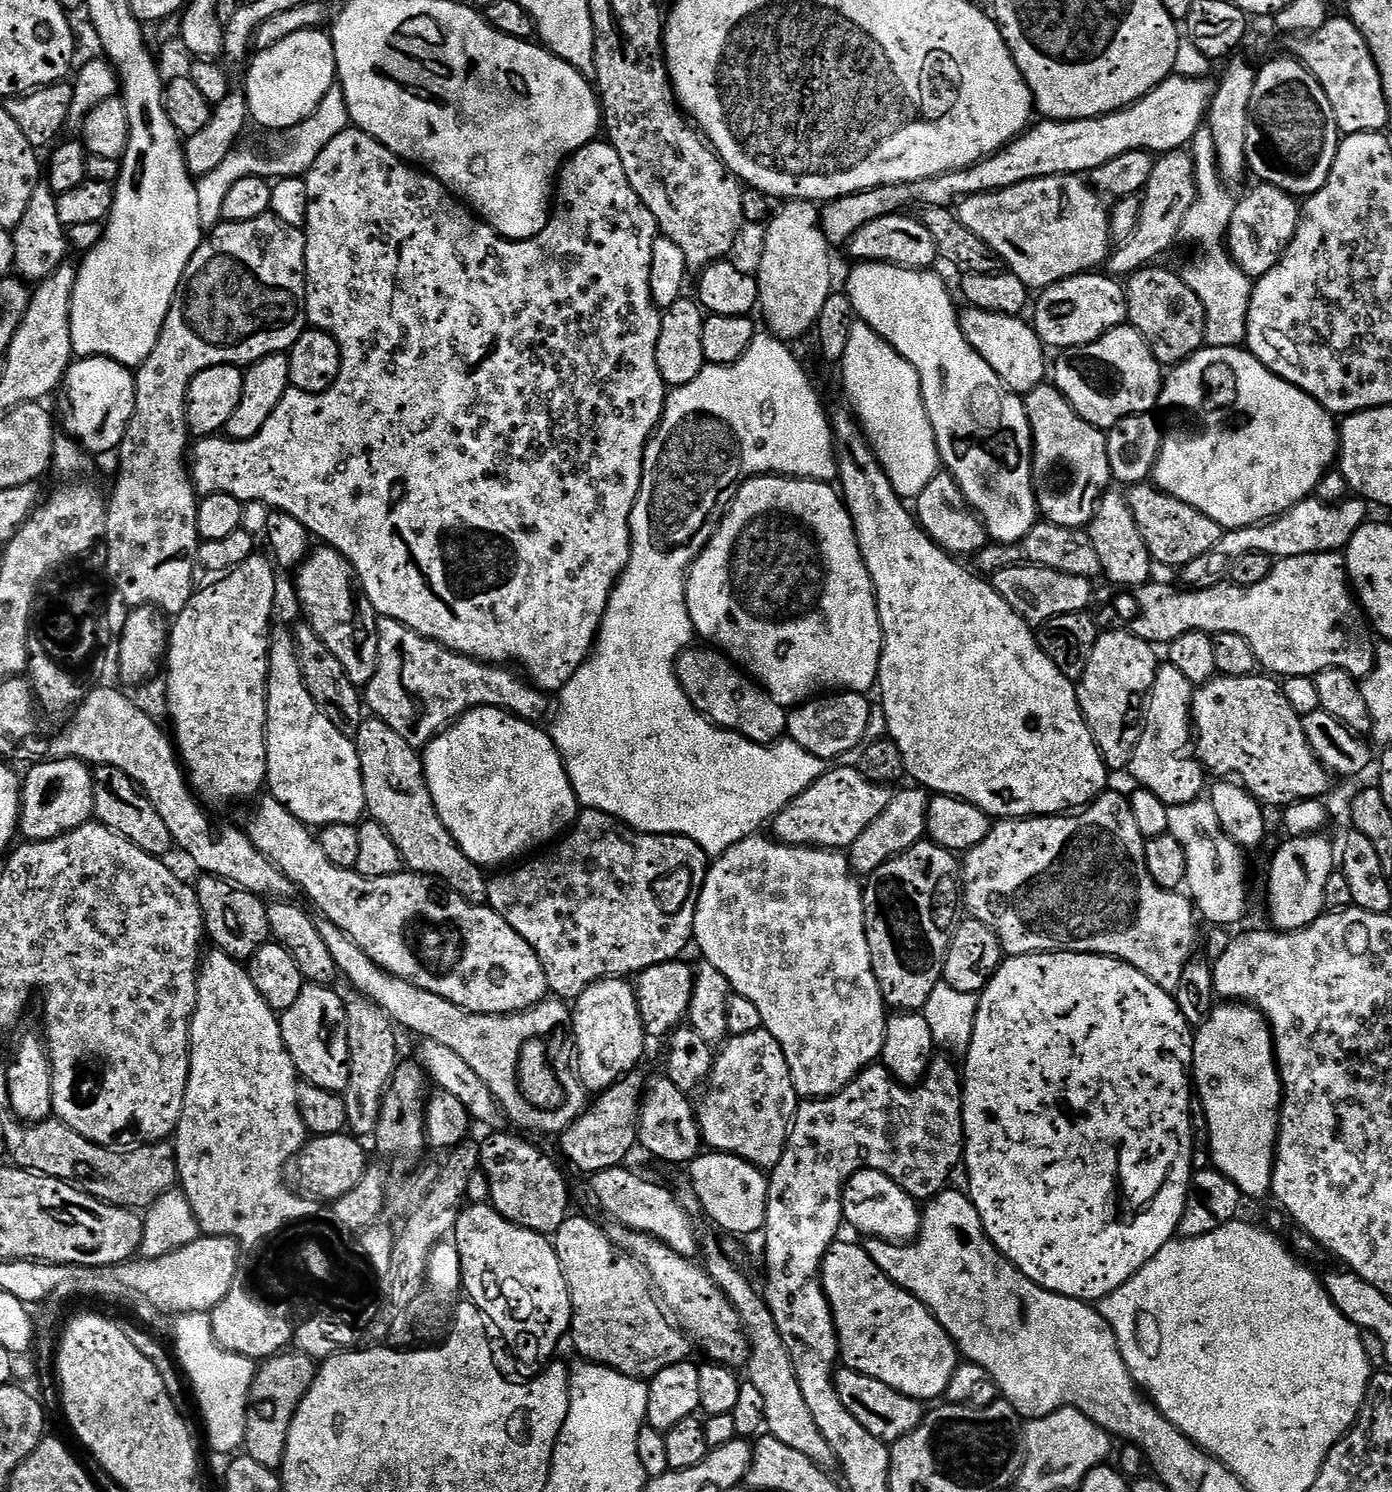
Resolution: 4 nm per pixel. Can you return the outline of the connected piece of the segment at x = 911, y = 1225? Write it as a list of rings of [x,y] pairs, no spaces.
[[[864,1168],[855,1172],[844,1187],[844,1220],[864,1238],[887,1240],[890,1244],[915,1241],[920,1232],[921,1205],[886,1174]]]

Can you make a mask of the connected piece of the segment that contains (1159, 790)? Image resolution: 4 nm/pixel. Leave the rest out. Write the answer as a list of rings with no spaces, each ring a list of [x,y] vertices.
[[[1164,662],[1157,667],[1154,686],[1144,709],[1142,738],[1127,767],[1127,771],[1132,772],[1139,787],[1150,790],[1150,794],[1162,798],[1162,802],[1169,808],[1193,804],[1206,792],[1206,773],[1200,759],[1196,757],[1194,743],[1193,691],[1194,686],[1190,678],[1185,678],[1178,671],[1178,666]]]

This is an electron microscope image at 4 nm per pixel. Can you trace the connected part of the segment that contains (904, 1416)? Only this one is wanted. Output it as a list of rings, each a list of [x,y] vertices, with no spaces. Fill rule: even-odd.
[[[840,1366],[836,1369],[835,1382],[838,1398],[842,1398],[842,1406],[846,1406],[852,1417],[883,1444],[895,1444],[924,1422],[926,1408],[921,1401],[894,1390],[894,1386],[886,1386],[886,1382],[878,1382],[878,1378],[870,1378],[866,1374],[855,1372],[853,1368]]]

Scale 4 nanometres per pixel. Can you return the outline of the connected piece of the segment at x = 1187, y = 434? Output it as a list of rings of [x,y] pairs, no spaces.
[[[1205,346],[1188,360],[1175,365],[1169,372],[1172,373],[1169,376],[1167,373],[1162,380],[1159,407],[1161,409],[1176,408],[1176,413],[1172,416],[1172,425],[1164,428],[1164,441],[1160,447],[1158,462],[1151,479],[1161,492],[1186,502],[1186,506],[1194,506],[1202,514],[1214,518],[1214,522],[1218,522],[1221,528],[1225,530],[1251,528],[1283,516],[1298,502],[1309,499],[1315,493],[1321,478],[1337,463],[1340,454],[1340,430],[1337,417],[1325,410],[1314,398],[1310,398],[1310,394],[1306,394],[1300,388],[1295,388],[1281,376],[1275,376],[1258,357],[1243,347],[1210,348]]]

